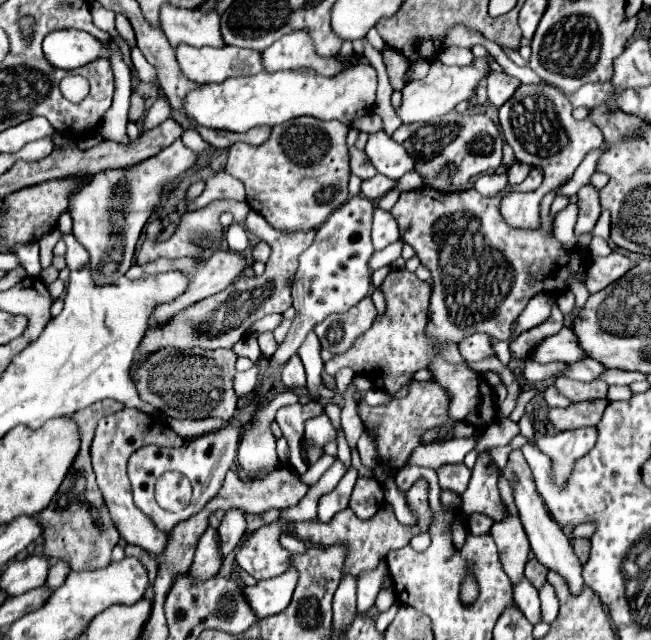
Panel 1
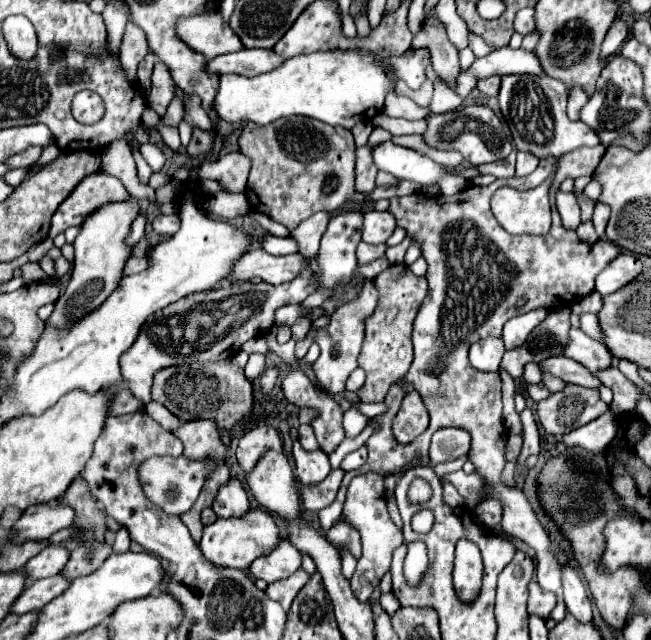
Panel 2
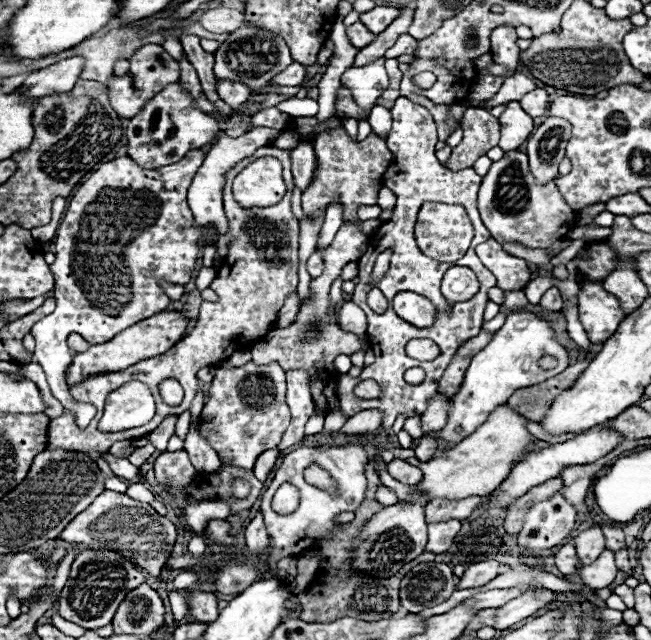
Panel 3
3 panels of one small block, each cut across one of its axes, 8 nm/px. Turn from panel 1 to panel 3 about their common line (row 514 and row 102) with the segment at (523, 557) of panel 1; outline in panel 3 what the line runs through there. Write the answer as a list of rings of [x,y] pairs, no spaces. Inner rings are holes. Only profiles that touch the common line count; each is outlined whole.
[[[508,102],[506,110],[500,114],[500,148],[504,152],[516,150],[534,130],[532,118],[520,108],[518,102]]]

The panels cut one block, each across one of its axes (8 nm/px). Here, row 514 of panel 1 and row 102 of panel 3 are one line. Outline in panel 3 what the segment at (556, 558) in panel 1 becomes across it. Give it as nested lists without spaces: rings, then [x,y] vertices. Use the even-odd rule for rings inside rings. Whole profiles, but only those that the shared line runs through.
[[[536,88],[532,92],[528,92],[522,100],[520,106],[532,116],[532,118],[540,118],[548,112],[548,104],[550,104],[550,96],[544,88]]]

